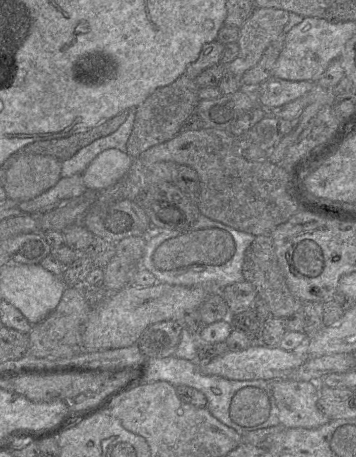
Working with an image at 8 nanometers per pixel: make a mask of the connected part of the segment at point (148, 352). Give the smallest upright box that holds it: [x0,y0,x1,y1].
[138,320,181,358]

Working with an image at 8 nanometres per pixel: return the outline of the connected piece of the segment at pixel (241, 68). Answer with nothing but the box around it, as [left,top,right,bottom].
[225,8,289,77]

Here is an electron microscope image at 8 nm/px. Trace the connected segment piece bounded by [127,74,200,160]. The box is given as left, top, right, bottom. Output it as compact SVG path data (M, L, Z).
M187 75L180 76L173 83L156 89L136 108L133 129L127 141L127 153L134 160L149 148L171 140L184 128L185 122L195 113L200 101L200 87Z

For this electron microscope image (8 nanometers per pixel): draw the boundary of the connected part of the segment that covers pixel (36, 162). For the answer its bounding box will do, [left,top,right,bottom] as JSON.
[4,152,61,200]

